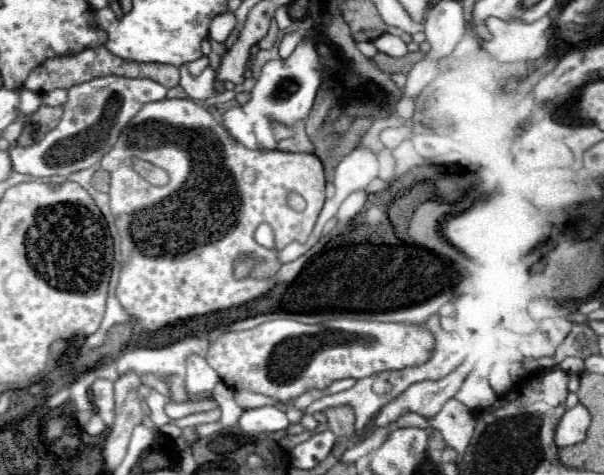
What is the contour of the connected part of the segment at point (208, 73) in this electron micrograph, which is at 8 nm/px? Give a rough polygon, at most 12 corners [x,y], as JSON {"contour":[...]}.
{"contour":[[181,67],[183,91],[191,99],[207,99],[215,93],[215,71],[207,67],[193,77]]}

